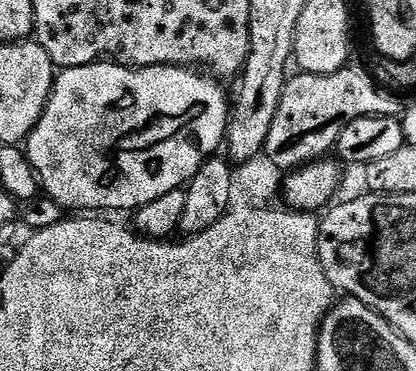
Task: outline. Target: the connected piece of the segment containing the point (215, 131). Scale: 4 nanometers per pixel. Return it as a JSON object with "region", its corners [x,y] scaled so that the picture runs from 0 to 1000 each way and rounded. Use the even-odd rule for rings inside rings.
{"region":[[[255,164],[214,170],[200,181],[156,183],[132,210],[130,248],[120,253],[120,270],[87,348],[58,380],[63,426],[82,447],[99,512],[135,539],[151,563],[180,558],[188,566],[180,571],[188,574],[274,574],[264,569],[320,574],[332,561],[356,553],[356,542],[375,542],[375,531],[394,531],[394,520],[413,520],[445,507],[457,485],[471,477],[476,458],[495,442],[498,429],[526,415],[524,394],[529,399],[536,394],[558,296],[555,270],[543,270],[543,245],[534,237],[541,232],[502,199],[474,202],[466,191],[474,189],[447,175],[320,183],[300,175],[267,175]]]}

